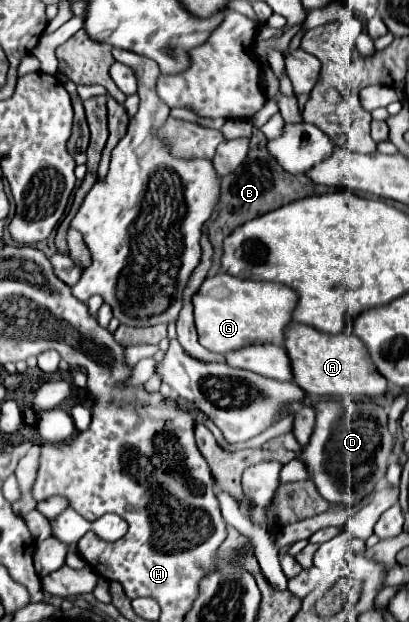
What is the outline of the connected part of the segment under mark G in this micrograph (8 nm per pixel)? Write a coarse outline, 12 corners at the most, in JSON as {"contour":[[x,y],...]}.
{"contour":[[207,277],[193,295],[213,353],[283,345],[297,293]]}

